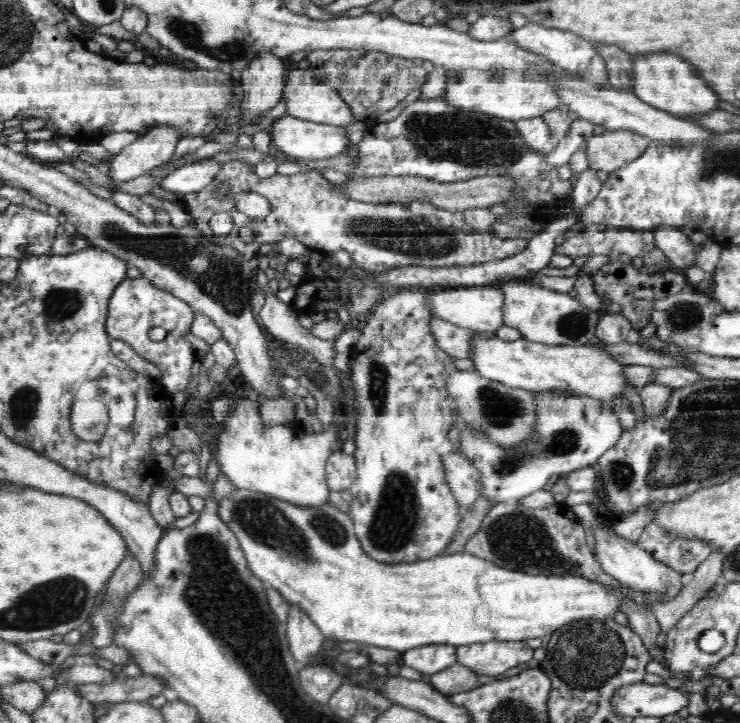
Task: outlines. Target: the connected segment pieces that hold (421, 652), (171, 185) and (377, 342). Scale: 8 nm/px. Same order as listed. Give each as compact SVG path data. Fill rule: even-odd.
M448 644L412 648L404 651L400 663L429 676L457 664L457 648Z
M212 159L195 161L194 164L188 163L182 168L170 172L160 183L160 187L183 195L190 194L190 192L200 192L214 181L222 167L222 164L212 161Z
M402 288L399 290L391 291L391 295L385 299L380 300L372 312L366 317L362 323L362 334L359 340L354 344L352 360L352 368L349 370L349 377L351 378L352 385L355 391L355 404L356 404L356 436L354 438L355 451L353 457L355 458L355 474L354 480L350 489L352 520L354 523L354 530L356 536L359 537L362 548L368 556L382 561L384 564L400 564L404 562L418 562L420 560L430 560L431 558L440 556L446 546L452 542L464 513L460 510L460 505L446 481L446 471L444 471L444 463L442 463L442 456L448 453L454 453L450 448L452 440L450 440L450 430L454 424L459 423L459 414L457 411L456 401L452 395L447 391L448 376L452 372L456 372L456 361L448 353L445 353L440 345L436 343L436 337L432 335L430 329L430 320L434 316L429 314L429 310L423 306L425 298L436 289L416 289L416 288Z

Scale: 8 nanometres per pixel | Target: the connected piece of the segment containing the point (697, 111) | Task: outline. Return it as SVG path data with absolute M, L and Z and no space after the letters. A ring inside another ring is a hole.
M646 54L631 55L631 57L634 64L635 81L632 91L642 103L648 103L654 108L684 119L718 110L719 100L714 90L708 88L708 84L704 84L704 80L700 80L700 76L696 76L696 72L692 72L692 68L688 68L688 64L680 60L680 56Z

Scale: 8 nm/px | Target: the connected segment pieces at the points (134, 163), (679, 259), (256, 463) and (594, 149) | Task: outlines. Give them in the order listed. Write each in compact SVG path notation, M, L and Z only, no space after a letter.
M157 127L148 135L138 137L112 158L108 177L112 182L124 183L162 166L174 156L181 138L180 131L170 127Z
M658 226L652 230L657 248L676 268L690 268L696 264L696 244L677 227Z
M240 400L236 410L226 420L226 428L218 436L217 466L237 488L246 488L254 492L261 492L280 500L291 501L296 505L328 504L330 488L326 480L326 464L333 452L340 450L338 433L332 424L328 430L322 432L307 432L298 425L270 426L264 428L258 416L258 406L252 400Z
M606 131L600 136L593 135L587 141L585 158L592 170L615 172L638 159L647 151L650 142L634 131Z

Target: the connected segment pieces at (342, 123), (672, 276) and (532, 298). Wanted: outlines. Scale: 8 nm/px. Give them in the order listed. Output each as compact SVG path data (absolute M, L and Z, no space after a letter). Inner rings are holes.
M298 68L285 74L283 98L286 100L287 115L299 120L338 127L346 127L356 121L350 112L350 106L334 88L321 82L310 68L306 70Z
M611 260L600 270L592 273L592 281L594 281L596 293L604 297L606 301L610 301L606 314L625 316L636 331L642 330L649 323L654 299L661 299L687 290L689 283L686 275L683 276L678 272L660 271L643 274L638 269L634 269L632 264L619 260Z
M508 282L502 284L501 294L504 294L504 324L520 331L526 340L542 341L547 344L585 345L595 336L599 315L580 304L569 293L552 292L546 288Z

